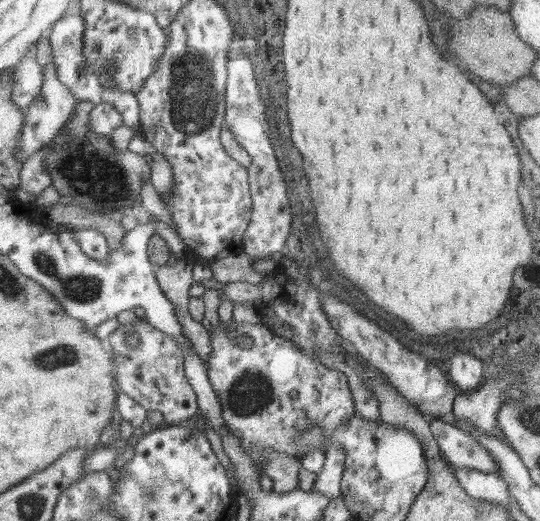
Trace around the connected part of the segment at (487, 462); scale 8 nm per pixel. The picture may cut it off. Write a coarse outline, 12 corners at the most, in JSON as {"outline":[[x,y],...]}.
{"outline":[[439,418],[430,423],[455,468],[499,473],[481,442]]}

